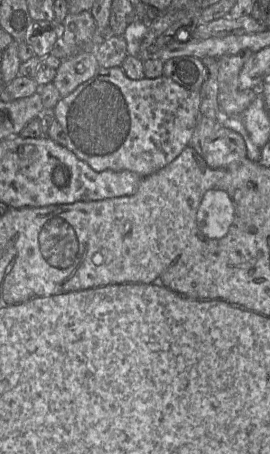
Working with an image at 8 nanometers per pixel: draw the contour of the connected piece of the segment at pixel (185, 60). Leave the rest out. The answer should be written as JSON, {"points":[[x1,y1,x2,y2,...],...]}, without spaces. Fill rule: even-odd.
{"points":[[194,56,174,57,163,62,163,75,188,90,200,92,205,67,202,60]]}

